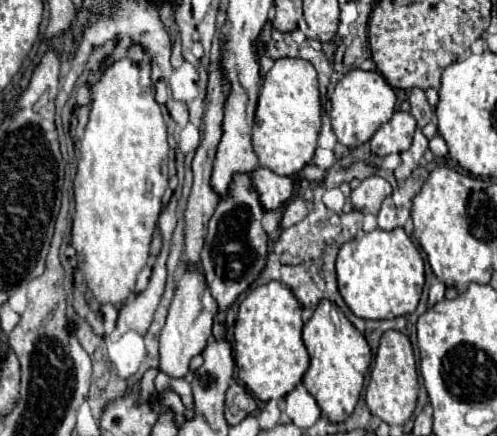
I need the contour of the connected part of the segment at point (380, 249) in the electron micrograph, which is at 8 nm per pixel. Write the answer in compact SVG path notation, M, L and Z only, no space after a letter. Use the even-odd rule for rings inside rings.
M402 227L392 229L392 231L374 229L370 233L356 235L352 241L346 241L338 251L336 273L338 273L340 295L344 297L352 313L362 319L394 319L400 315L414 313L422 295L422 287L424 287L424 261L416 245L410 241L410 237L404 233Z

